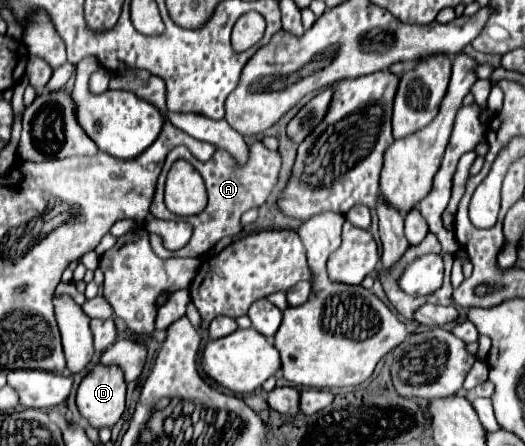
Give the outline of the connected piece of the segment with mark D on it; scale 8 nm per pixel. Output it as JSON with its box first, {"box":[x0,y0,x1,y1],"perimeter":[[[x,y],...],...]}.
{"box":[76,366,126,428],"perimeter":[[[94,366],[76,390],[76,406],[94,428],[112,428],[124,414],[126,382],[120,368]]]}

